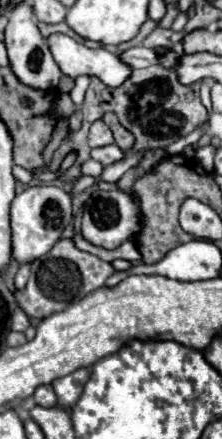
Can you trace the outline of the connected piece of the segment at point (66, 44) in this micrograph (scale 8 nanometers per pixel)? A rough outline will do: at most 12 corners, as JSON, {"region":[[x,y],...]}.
{"region":[[63,34],[47,42],[71,78],[119,88],[133,72],[119,50],[87,48]]}

